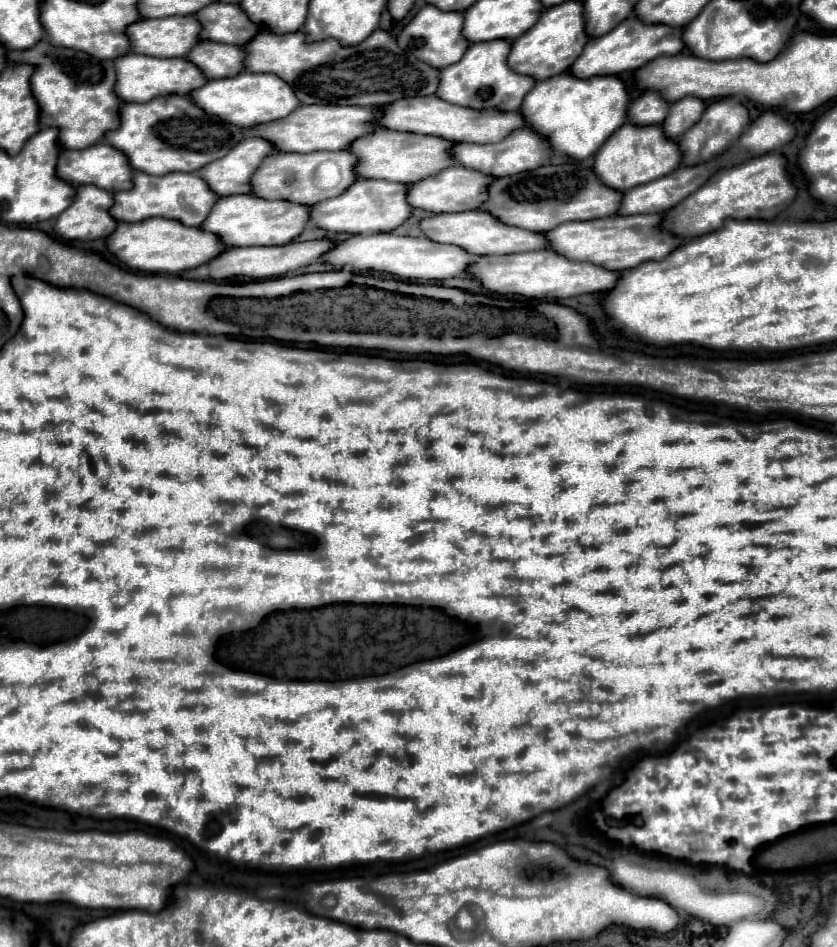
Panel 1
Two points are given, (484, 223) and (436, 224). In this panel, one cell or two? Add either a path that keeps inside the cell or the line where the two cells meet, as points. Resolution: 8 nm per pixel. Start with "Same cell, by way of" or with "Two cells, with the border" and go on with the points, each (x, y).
Same cell, by way of (482, 220)

